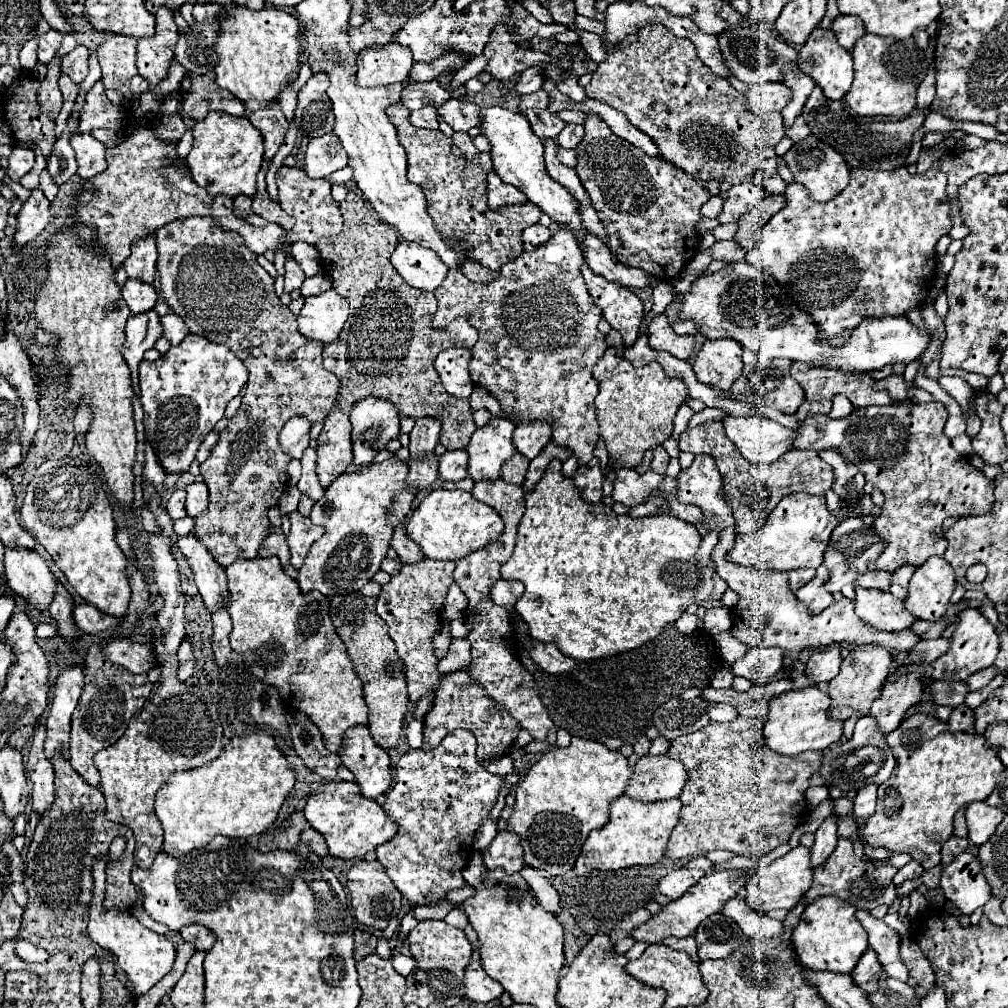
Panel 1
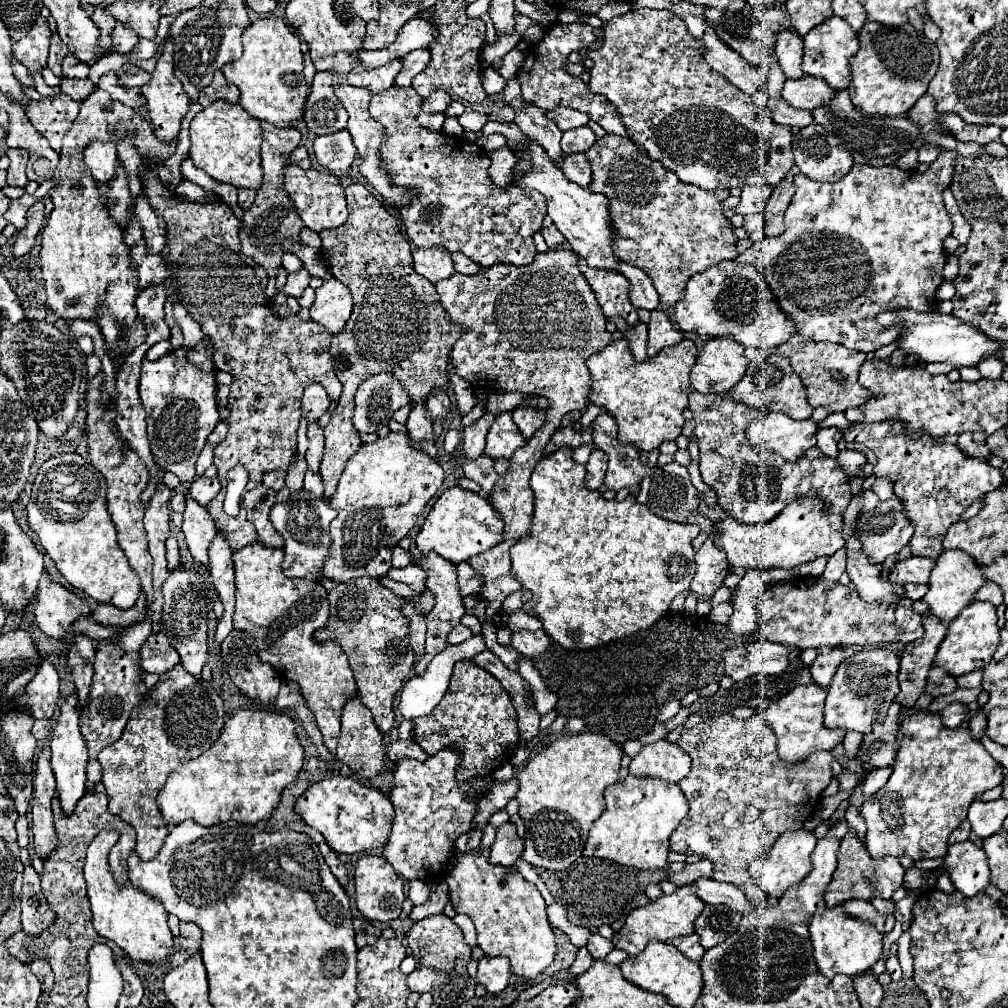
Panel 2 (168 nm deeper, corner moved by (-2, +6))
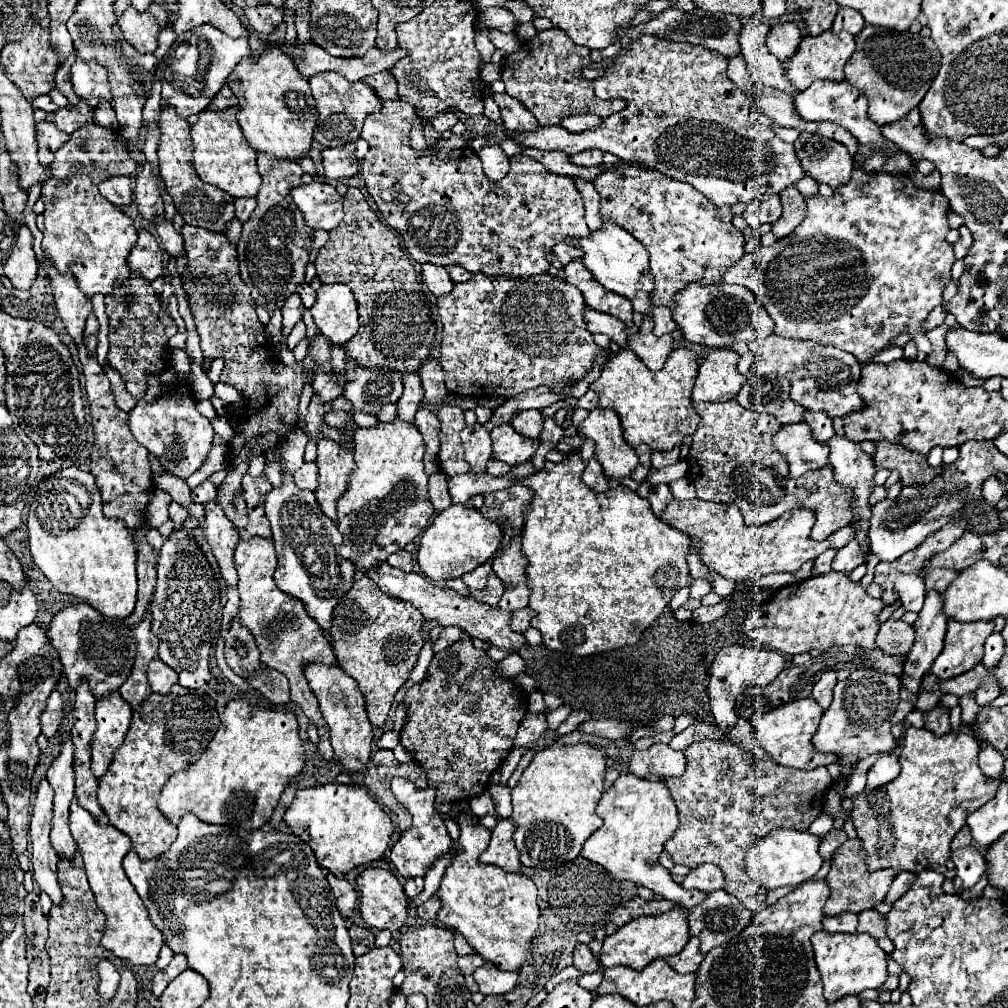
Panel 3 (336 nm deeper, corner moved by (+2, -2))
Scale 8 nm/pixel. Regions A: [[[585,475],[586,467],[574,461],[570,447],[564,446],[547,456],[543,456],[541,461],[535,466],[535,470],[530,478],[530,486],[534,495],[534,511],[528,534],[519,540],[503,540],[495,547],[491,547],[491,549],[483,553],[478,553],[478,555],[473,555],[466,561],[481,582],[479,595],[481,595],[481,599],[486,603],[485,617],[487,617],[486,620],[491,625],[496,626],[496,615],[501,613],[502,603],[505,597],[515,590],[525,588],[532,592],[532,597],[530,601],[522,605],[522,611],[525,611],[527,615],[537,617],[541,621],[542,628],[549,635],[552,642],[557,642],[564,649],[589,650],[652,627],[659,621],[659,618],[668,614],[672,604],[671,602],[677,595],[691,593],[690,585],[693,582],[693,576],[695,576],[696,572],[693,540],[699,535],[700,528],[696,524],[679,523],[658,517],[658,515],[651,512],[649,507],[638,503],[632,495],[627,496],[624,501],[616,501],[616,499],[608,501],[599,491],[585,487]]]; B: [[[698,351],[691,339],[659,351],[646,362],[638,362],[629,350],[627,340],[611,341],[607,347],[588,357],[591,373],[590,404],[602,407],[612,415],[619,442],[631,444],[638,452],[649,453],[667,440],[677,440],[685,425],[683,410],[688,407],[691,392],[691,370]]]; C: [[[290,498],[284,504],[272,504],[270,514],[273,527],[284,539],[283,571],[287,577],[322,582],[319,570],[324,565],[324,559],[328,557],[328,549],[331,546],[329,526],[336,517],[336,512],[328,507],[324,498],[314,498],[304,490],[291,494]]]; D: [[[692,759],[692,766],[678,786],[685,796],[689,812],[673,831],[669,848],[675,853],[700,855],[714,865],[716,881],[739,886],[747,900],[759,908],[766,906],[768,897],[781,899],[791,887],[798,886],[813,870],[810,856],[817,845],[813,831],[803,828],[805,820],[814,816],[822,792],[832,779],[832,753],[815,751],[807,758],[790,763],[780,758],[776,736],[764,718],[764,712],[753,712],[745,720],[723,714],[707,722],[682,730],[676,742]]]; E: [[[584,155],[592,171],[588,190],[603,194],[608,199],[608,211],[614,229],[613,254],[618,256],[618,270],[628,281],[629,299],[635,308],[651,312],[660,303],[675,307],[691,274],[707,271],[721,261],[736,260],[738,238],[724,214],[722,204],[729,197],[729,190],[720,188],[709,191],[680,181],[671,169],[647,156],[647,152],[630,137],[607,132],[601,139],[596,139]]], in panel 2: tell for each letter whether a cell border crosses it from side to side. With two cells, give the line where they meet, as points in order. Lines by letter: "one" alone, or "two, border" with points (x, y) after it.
A: two, border (518, 542), (509, 549), (509, 572), (522, 587)
B: one
C: one
D: two, border (802, 828), (784, 831), (770, 848), (748, 867), (754, 882), (768, 896)
E: two, border (618, 259), (621, 258), (630, 264), (638, 266), (648, 274), (659, 295), (660, 302)

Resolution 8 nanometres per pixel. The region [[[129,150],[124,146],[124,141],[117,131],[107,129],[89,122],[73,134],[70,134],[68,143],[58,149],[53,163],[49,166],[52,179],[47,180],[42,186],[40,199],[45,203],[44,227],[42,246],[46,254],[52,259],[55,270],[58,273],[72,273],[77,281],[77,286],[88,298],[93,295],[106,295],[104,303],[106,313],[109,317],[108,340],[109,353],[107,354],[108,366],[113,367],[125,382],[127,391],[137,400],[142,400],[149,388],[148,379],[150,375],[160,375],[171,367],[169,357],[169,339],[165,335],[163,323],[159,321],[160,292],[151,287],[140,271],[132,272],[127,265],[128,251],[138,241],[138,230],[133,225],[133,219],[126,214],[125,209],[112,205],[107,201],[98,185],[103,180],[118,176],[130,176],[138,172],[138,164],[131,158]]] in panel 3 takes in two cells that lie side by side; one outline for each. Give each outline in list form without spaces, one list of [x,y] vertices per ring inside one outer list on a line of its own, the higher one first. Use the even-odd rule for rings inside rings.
[[[89,122],[88,125],[70,134],[68,143],[58,149],[53,163],[48,167],[52,173],[52,179],[47,180],[42,186],[40,199],[45,203],[45,210],[42,213],[45,227],[45,230],[42,230],[43,250],[52,259],[58,273],[72,273],[80,291],[88,298],[96,294],[109,295],[115,287],[120,287],[120,284],[132,273],[127,265],[127,254],[138,241],[138,230],[125,209],[116,207],[107,201],[101,195],[98,187],[103,180],[130,176],[138,172],[138,164],[131,158],[129,152],[117,131],[99,126],[95,122]]]
[[[134,271],[128,276],[120,287],[115,287],[109,295],[105,296],[104,303],[109,317],[108,340],[109,353],[108,366],[113,367],[125,382],[127,391],[137,400],[142,400],[149,388],[150,375],[160,375],[171,367],[169,357],[169,339],[165,335],[163,323],[159,321],[160,292],[151,287],[140,271]]]

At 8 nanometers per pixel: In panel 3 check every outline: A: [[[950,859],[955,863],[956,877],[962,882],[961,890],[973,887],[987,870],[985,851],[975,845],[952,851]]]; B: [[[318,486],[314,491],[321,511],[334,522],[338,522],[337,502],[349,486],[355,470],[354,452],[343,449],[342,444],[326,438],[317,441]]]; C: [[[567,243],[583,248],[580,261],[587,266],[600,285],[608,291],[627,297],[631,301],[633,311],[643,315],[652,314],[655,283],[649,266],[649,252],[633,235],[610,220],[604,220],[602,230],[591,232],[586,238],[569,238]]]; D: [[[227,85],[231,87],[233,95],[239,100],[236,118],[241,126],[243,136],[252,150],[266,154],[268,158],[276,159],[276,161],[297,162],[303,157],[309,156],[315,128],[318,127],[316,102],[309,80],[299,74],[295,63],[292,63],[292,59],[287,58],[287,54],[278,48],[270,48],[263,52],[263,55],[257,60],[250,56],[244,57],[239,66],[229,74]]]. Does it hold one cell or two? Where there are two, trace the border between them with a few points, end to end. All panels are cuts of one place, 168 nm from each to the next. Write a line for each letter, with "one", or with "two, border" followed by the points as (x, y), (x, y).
A: one
B: one
C: one
D: one

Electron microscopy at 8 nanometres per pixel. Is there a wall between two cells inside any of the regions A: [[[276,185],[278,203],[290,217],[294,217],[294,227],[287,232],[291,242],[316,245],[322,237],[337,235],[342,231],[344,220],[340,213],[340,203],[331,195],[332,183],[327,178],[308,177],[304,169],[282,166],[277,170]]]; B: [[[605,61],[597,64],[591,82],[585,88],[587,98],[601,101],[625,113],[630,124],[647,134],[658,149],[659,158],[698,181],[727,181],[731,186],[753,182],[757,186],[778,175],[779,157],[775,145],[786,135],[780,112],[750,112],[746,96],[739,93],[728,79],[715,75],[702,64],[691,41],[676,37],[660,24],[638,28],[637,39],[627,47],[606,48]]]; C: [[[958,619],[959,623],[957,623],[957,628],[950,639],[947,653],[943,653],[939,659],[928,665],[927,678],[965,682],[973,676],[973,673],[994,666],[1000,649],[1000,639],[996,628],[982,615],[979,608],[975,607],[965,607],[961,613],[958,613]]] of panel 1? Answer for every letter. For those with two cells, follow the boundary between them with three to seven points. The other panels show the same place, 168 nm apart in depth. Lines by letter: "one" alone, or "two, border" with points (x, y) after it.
A: one
B: one
C: one

